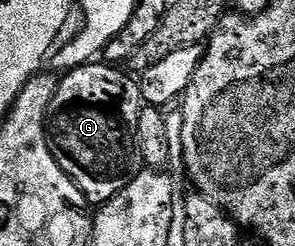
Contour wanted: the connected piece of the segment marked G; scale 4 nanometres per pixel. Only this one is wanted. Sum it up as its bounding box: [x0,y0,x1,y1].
[47,62,139,206]

